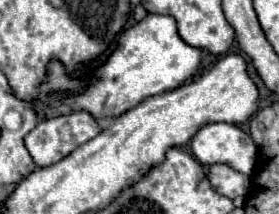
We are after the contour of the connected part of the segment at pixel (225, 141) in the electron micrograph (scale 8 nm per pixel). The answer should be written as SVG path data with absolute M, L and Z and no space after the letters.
M226 122L202 126L192 136L190 150L202 164L230 164L242 174L252 174L258 164L254 140L238 126Z

